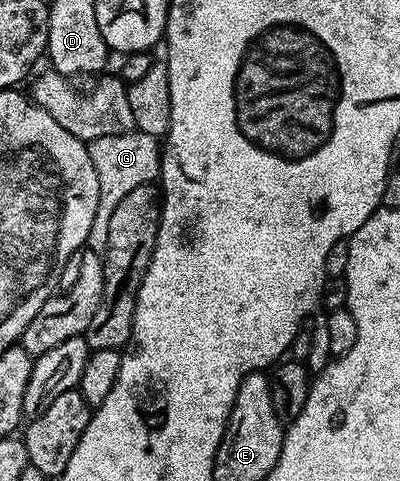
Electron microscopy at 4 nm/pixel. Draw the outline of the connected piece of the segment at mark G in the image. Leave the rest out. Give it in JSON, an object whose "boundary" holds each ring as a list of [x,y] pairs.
{"boundary":[[[140,131],[128,134],[112,135],[108,138],[96,138],[89,141],[92,166],[96,166],[96,182],[100,182],[100,202],[96,206],[96,218],[92,218],[92,230],[88,230],[85,247],[91,252],[105,253],[108,246],[108,222],[112,218],[112,210],[136,186],[154,184],[162,170],[162,153],[155,137]]]}

